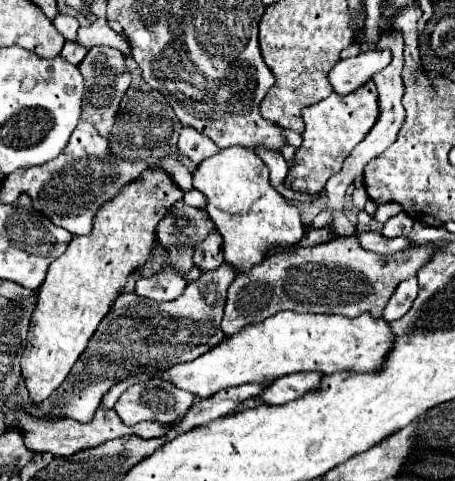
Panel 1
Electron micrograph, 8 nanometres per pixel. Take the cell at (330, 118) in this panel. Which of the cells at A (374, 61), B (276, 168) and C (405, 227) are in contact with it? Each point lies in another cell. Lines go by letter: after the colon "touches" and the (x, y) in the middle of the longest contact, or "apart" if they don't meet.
A: touches (352, 92)
B: touches (292, 188)
C: apart

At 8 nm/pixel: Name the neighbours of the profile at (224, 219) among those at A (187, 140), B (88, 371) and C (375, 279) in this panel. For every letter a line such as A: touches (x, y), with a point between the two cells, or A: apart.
A: touches (208, 157)
B: touches (231, 266)
C: touches (254, 265)

